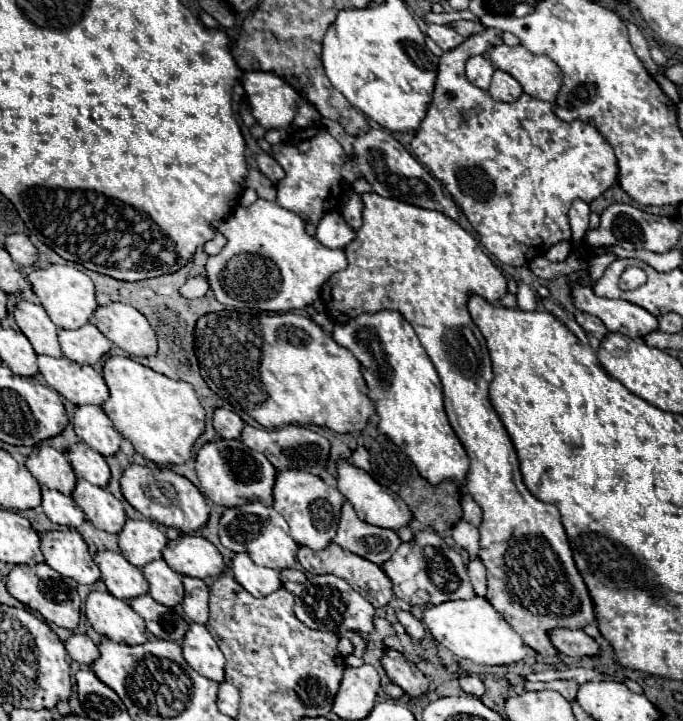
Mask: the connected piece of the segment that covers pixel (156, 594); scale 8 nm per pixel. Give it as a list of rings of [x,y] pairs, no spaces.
[[[163,559],[151,561],[147,567],[143,567],[143,575],[149,581],[149,595],[157,603],[165,607],[175,607],[183,601],[185,591],[181,575],[175,573]]]

